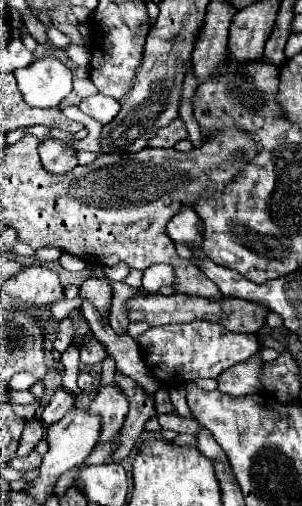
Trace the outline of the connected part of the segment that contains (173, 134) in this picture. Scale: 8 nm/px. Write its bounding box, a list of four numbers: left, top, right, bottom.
[150,118,188,148]

